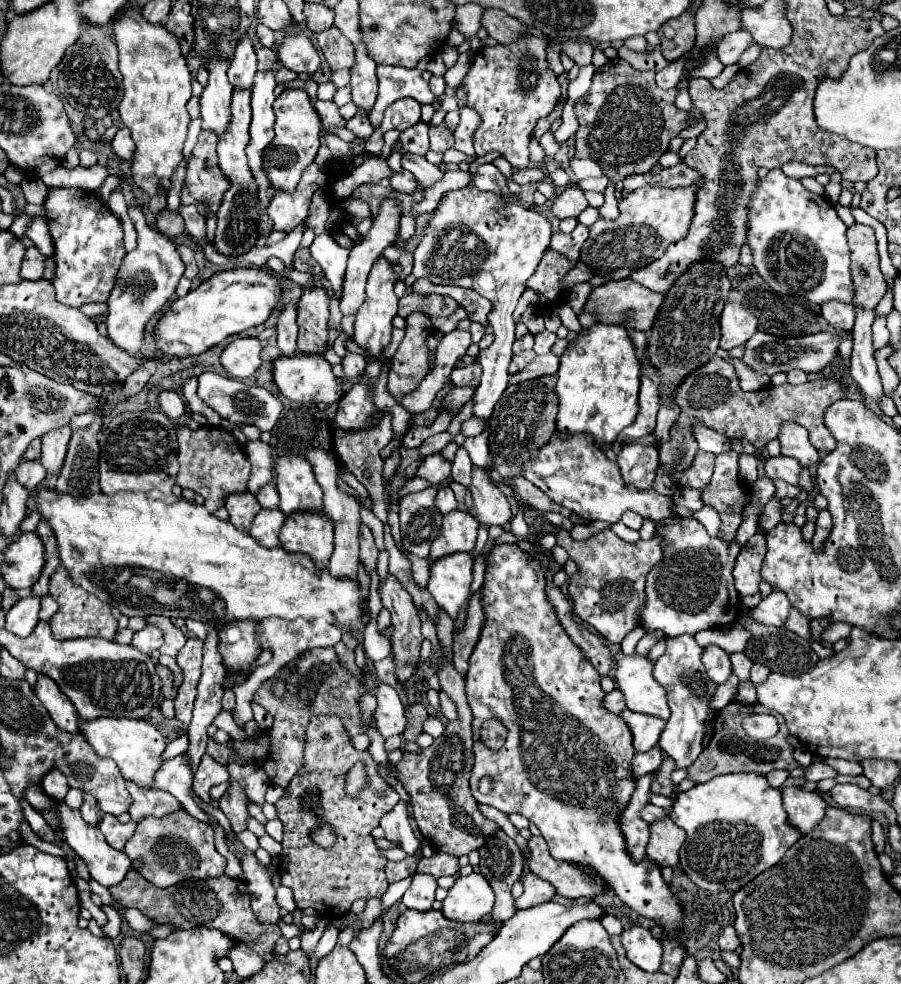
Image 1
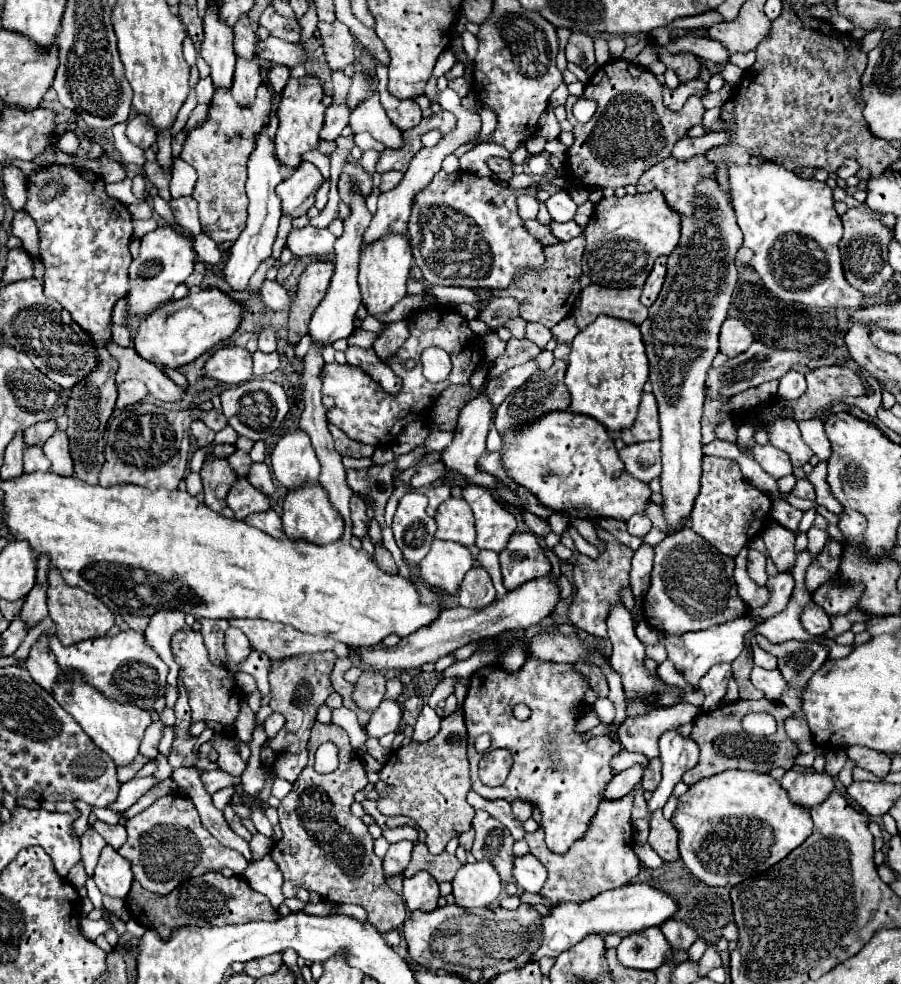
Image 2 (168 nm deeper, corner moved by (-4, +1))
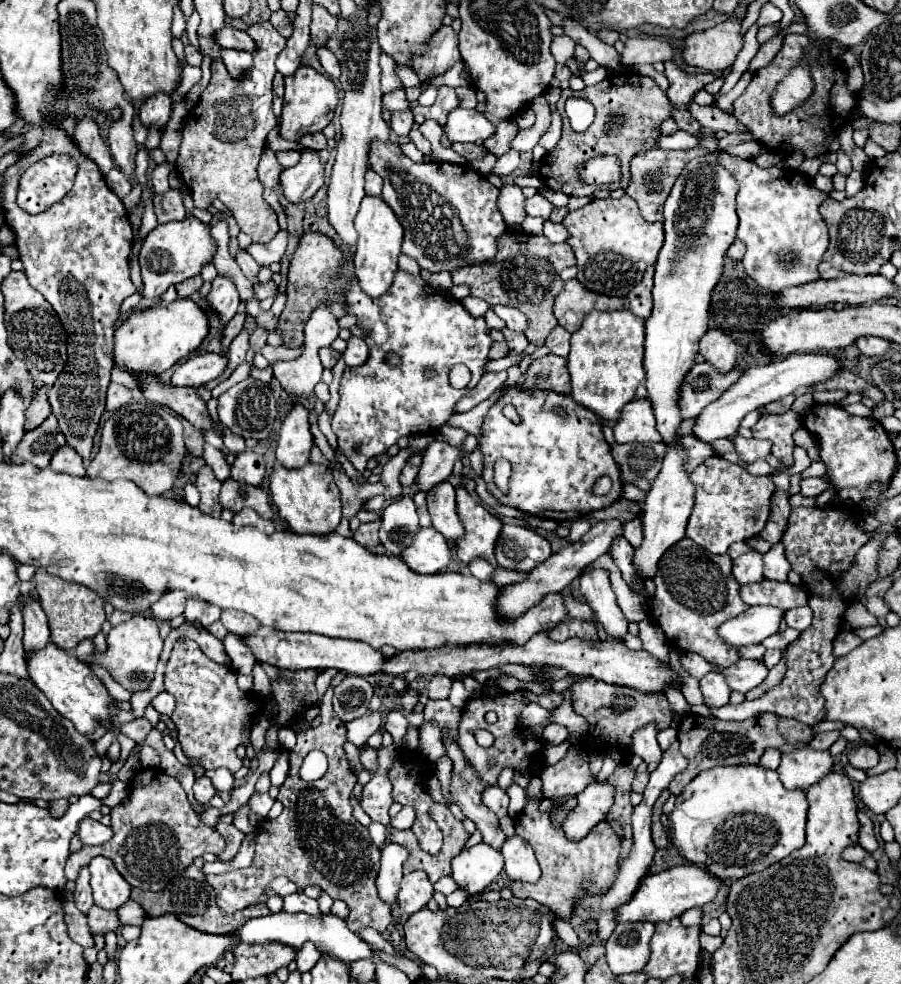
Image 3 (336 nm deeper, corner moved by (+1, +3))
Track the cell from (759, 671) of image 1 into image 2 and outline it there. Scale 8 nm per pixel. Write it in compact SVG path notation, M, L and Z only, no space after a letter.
M754 644L754 650L752 650L752 660L754 660L754 666L760 666L764 670L774 670L776 668L776 658L772 658L772 654L760 650L756 644Z

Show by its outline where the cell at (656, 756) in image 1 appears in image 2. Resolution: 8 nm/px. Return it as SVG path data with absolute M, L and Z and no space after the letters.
M636 764L636 766L632 766L632 768L628 768L628 770L618 772L618 774L612 778L612 782L606 786L604 798L622 798L624 794L632 792L634 786L642 780L644 770L646 770L644 764Z

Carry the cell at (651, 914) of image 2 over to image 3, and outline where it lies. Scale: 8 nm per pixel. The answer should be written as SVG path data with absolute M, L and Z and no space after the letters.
M695 864L689 866L671 866L659 874L649 874L643 878L643 884L637 888L635 896L623 904L623 910L617 912L617 922L637 922L637 920L651 920L651 922L663 922L671 920L675 916L681 916L685 910L693 906L703 906L711 902L719 888L729 884L729 880L719 880L705 868L699 868Z

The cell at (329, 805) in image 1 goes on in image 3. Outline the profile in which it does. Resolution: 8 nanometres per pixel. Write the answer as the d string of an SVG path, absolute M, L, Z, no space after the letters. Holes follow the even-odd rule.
M333 688L325 692L321 704L321 726L309 728L297 734L297 744L291 750L289 778L281 784L277 800L283 804L283 812L275 820L263 820L257 828L255 838L255 858L251 868L233 870L227 874L207 876L207 884L213 886L217 894L217 906L233 914L247 906L259 902L261 892L269 886L271 878L285 876L297 888L319 886L333 900L339 898L349 906L347 926L353 932L361 928L375 928L379 934L391 924L391 908L379 900L375 878L379 872L381 850L373 844L365 826L353 818L351 790L357 784L357 776L351 772L343 744L345 744L345 722L341 722L331 706ZM311 750L329 750L329 770L321 780L303 782L299 778L299 768L303 758Z

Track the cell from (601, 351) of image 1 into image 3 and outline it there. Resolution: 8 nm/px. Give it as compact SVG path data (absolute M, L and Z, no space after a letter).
M631 310L589 312L583 318L581 328L571 336L571 352L567 358L573 400L593 410L601 420L617 422L621 408L635 398L635 390L645 378L643 342L645 320Z

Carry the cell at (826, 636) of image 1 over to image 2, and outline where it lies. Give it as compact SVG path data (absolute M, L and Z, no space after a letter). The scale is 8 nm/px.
M810 604L802 614L802 626L814 636L824 636L830 630L830 618L824 614L822 608Z

